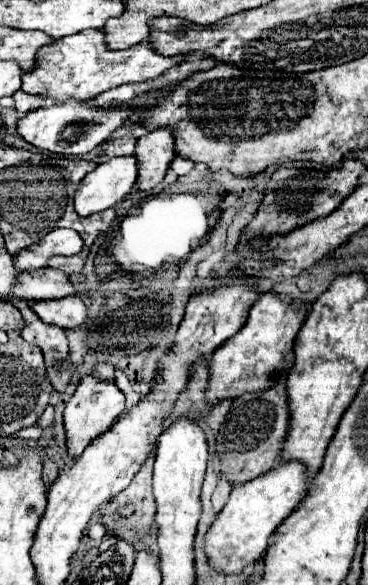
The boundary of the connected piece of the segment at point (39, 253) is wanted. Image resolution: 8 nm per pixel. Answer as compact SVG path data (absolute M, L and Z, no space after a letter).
M58 228L48 232L38 244L32 244L30 248L26 248L26 252L20 252L16 258L16 264L20 270L26 272L36 272L40 268L48 266L48 260L54 254L60 254L62 250L56 248L58 244L64 244L62 240L82 240L80 234L76 230L68 230L68 228Z

